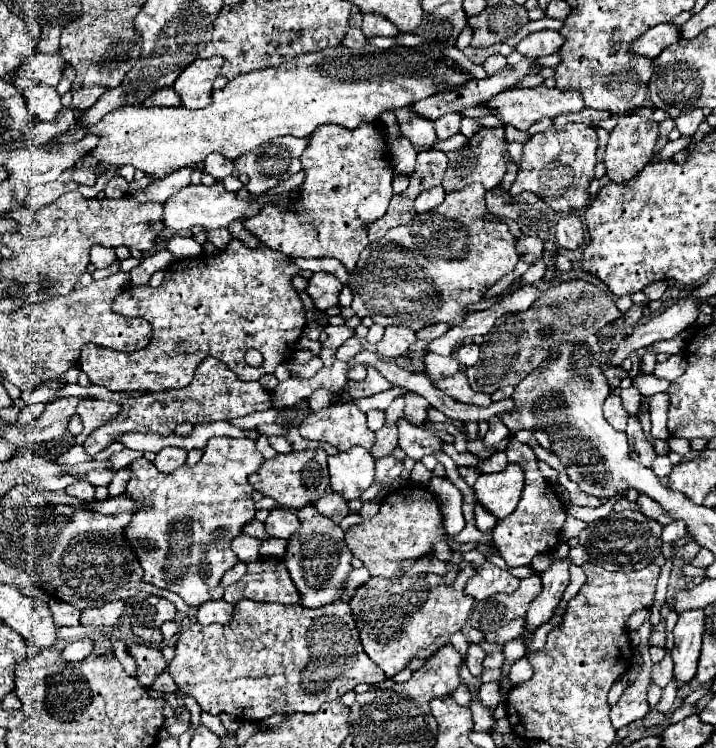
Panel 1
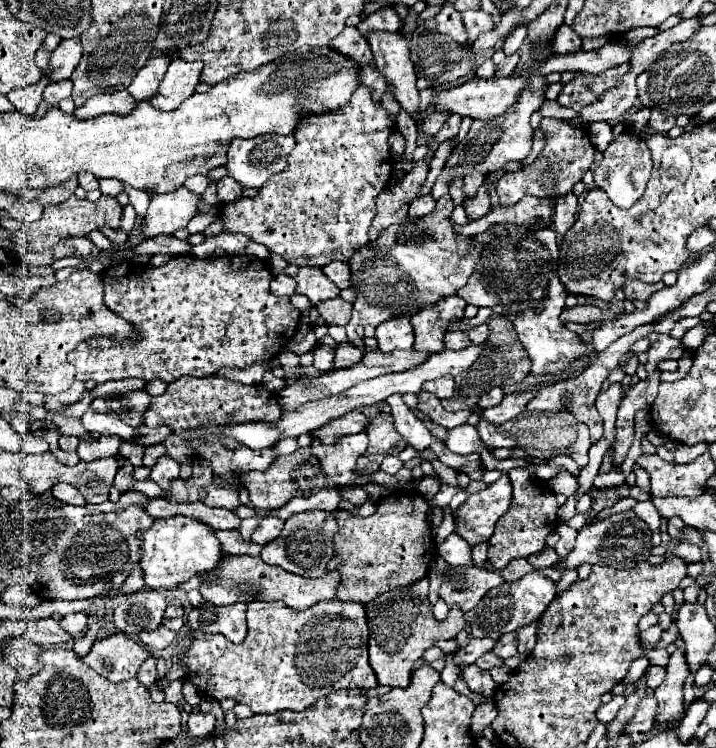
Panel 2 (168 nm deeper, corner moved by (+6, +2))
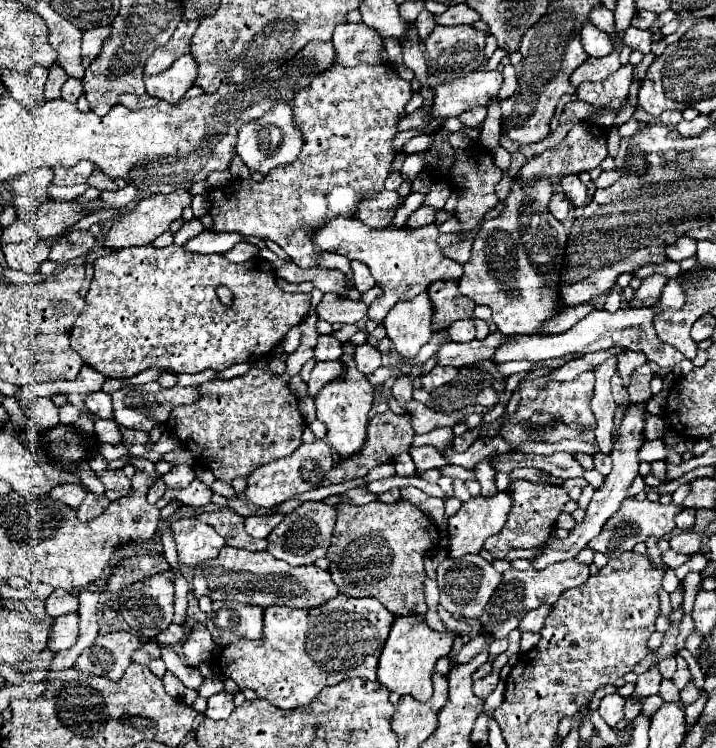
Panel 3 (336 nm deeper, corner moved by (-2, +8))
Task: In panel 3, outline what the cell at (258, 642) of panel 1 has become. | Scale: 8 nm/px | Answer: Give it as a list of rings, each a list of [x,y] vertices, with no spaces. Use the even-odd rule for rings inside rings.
[[[338,594],[324,606],[312,610],[270,606],[264,608],[264,638],[240,640],[236,644],[226,646],[220,652],[216,670],[220,670],[224,678],[232,678],[238,684],[238,688],[250,688],[256,692],[258,698],[264,698],[278,708],[290,710],[312,702],[322,688],[338,684],[342,680],[358,676],[374,682],[378,658],[382,654],[382,646],[390,634],[394,620],[396,616],[390,610],[386,610],[376,598],[350,598],[344,594]]]

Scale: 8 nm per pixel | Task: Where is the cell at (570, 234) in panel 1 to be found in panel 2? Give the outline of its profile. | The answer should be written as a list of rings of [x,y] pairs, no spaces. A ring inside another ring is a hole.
[[[572,192],[568,196],[560,196],[554,202],[554,216],[552,216],[554,232],[564,236],[564,232],[568,232],[568,228],[572,228],[572,224],[576,222],[576,210],[578,210],[578,198]]]

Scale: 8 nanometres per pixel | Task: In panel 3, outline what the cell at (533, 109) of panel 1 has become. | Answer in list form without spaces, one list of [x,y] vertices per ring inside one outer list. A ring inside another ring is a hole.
[[[470,72],[452,82],[434,88],[434,102],[430,108],[432,118],[460,116],[472,106],[488,106],[498,96],[502,86],[500,72]]]

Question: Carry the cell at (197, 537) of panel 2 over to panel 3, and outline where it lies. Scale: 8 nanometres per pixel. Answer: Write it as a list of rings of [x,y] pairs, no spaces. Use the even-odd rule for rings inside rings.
[[[182,518],[172,524],[174,540],[178,546],[178,560],[184,566],[196,566],[202,560],[216,558],[220,548],[226,544],[224,538],[200,520]]]

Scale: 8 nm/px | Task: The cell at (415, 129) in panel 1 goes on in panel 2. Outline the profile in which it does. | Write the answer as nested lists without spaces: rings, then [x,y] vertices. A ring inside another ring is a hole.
[[[368,32],[366,38],[372,46],[378,70],[384,74],[386,84],[392,88],[394,100],[418,122],[418,88],[406,38],[396,32]]]

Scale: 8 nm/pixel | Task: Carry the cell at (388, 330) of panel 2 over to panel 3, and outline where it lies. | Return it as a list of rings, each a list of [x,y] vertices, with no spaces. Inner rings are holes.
[[[428,292],[416,296],[412,302],[398,302],[384,318],[384,328],[394,348],[404,358],[416,358],[418,350],[432,338],[434,306]]]

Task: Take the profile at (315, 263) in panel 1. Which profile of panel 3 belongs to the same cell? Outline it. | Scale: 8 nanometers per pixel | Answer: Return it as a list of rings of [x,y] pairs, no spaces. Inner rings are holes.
[[[354,260],[354,262],[352,262],[352,272],[354,272],[356,290],[358,290],[360,294],[364,294],[364,292],[368,292],[370,288],[376,286],[376,280],[372,278],[368,266],[364,266],[362,262],[356,262],[356,260]]]

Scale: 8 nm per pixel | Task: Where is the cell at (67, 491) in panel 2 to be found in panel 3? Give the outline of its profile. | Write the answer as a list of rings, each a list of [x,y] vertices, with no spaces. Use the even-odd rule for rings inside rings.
[[[62,484],[62,486],[52,488],[52,492],[50,492],[50,498],[60,500],[62,504],[66,504],[72,510],[76,510],[80,506],[84,496],[86,496],[86,492],[80,484]]]

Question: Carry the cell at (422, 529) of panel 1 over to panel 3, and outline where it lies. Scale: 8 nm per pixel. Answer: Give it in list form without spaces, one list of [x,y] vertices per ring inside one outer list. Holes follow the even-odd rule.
[[[374,500],[364,506],[338,504],[336,510],[338,510],[336,528],[334,528],[332,544],[328,548],[326,558],[330,560],[328,572],[332,574],[332,582],[338,586],[338,590],[346,596],[376,598],[396,616],[408,616],[408,614],[426,616],[428,608],[426,608],[424,590],[422,590],[426,580],[424,556],[432,546],[438,544],[438,530],[432,524],[432,520],[408,500],[398,500],[394,504],[384,504],[380,500]]]

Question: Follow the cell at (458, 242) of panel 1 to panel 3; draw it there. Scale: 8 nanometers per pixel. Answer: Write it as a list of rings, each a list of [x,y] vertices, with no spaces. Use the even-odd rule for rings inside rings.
[[[332,218],[332,222],[318,226],[312,234],[314,246],[324,252],[334,252],[342,254],[350,260],[360,260],[364,262],[372,276],[376,278],[376,284],[384,288],[384,294],[370,304],[368,308],[368,318],[372,322],[382,322],[388,310],[398,302],[398,300],[412,300],[420,292],[428,290],[428,286],[436,280],[460,280],[464,270],[458,262],[444,258],[442,250],[436,244],[438,238],[438,224],[430,224],[418,230],[406,230],[406,228],[370,228],[364,226],[358,218]]]

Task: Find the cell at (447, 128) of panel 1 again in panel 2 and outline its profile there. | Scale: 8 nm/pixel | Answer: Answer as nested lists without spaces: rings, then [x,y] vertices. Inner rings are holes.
[[[452,114],[452,116],[444,122],[444,126],[440,128],[440,132],[436,132],[436,134],[432,136],[432,140],[434,140],[434,142],[444,142],[446,138],[456,136],[456,134],[458,134],[458,126],[460,126],[460,116]]]

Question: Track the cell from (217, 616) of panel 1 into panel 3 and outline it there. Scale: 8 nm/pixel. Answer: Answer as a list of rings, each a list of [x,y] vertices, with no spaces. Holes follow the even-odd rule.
[[[214,602],[206,628],[218,646],[228,646],[242,638],[260,640],[264,626],[262,618],[264,608],[260,606],[248,606],[240,602]]]

